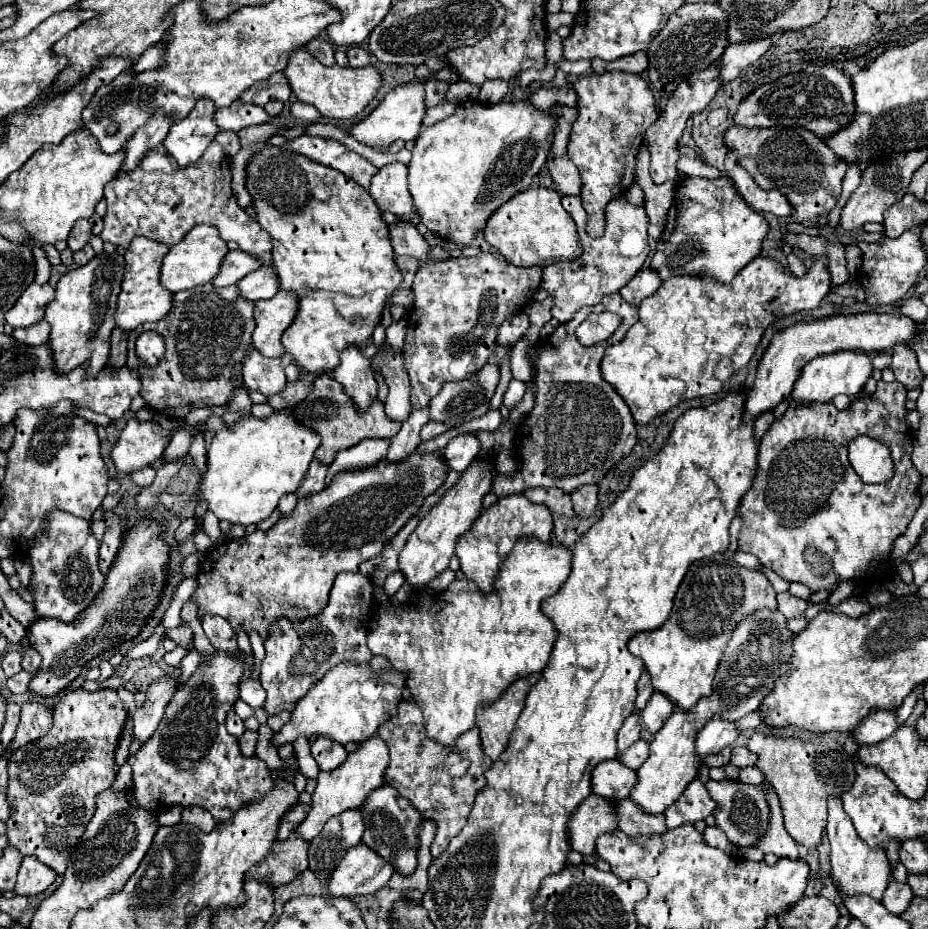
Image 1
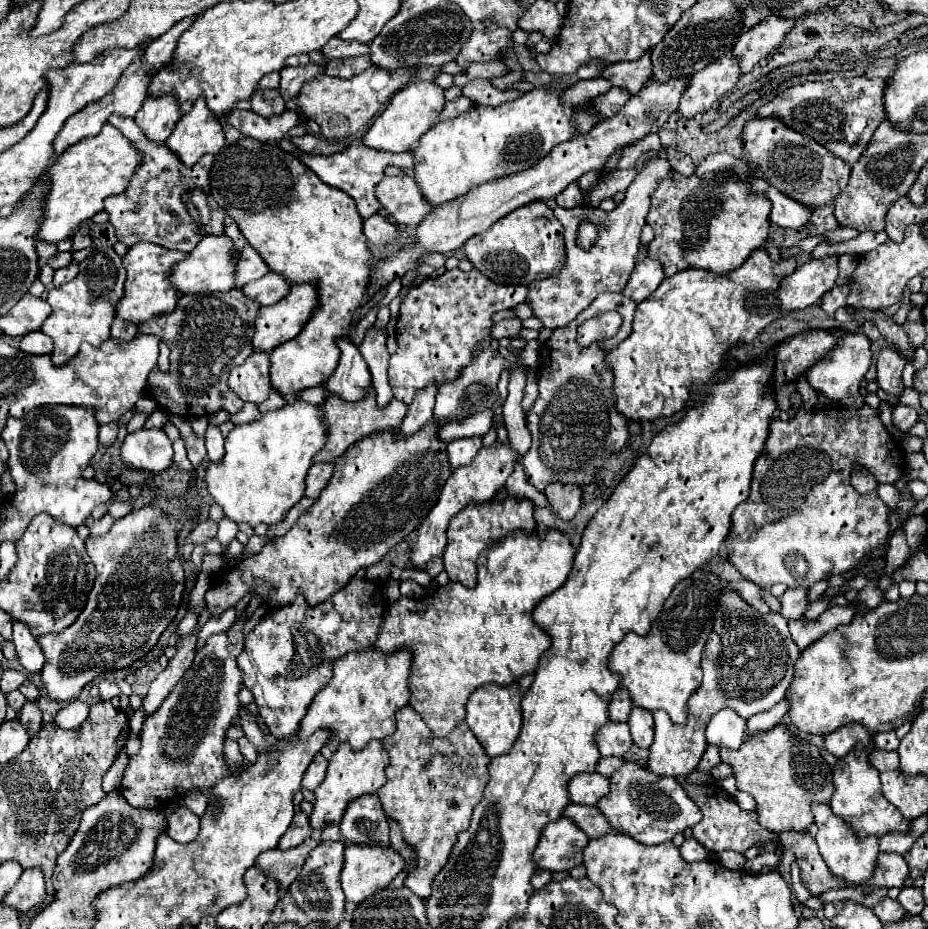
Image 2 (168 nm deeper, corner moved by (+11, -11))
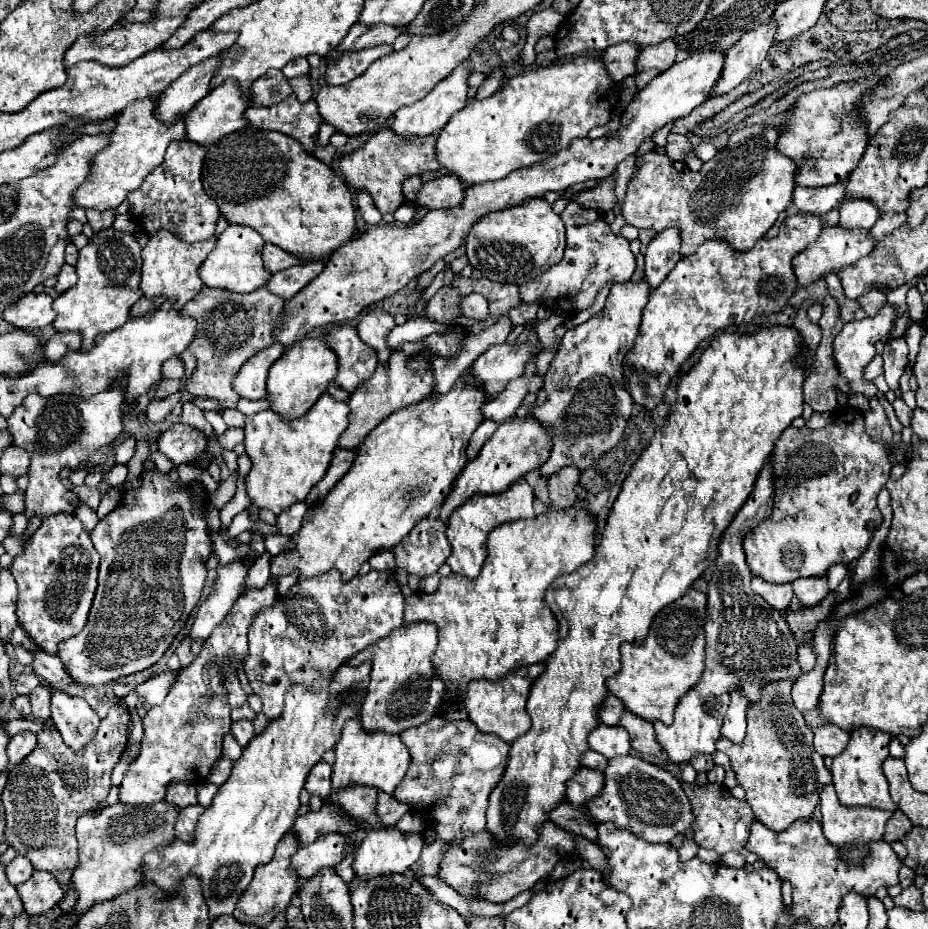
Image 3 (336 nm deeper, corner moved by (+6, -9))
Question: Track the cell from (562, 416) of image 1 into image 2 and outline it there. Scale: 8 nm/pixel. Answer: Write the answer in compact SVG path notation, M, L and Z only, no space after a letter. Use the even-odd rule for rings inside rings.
M603 292L571 324L553 330L551 338L541 348L539 398L525 412L525 422L533 436L533 444L525 454L525 474L537 490L543 492L551 482L579 486L589 484L603 466L605 458L619 452L627 442L629 422L615 408L613 374L605 362L605 356L631 334L635 308L637 302L627 296ZM605 310L617 310L623 316L619 332L611 340L589 344L585 348L579 346L577 328L591 316Z

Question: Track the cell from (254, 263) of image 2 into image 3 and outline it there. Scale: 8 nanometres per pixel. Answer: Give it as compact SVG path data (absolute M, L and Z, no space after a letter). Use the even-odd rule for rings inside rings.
M264 244L262 260L264 260L264 268L268 272L286 270L286 268L290 268L294 264L300 264L298 258L292 258L292 254L284 254L284 250L280 250L278 246L272 246L272 244Z

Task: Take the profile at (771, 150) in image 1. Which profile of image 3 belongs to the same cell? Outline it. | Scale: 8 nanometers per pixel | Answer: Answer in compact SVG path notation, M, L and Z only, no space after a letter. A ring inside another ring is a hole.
M880 76L860 78L858 82L846 82L832 88L812 90L802 94L794 106L786 112L786 120L780 126L780 136L776 150L796 164L796 186L802 188L822 188L844 182L848 174L858 166L864 146L868 142L864 126L858 120L858 104L866 90L878 84ZM840 120L840 122L838 122Z

